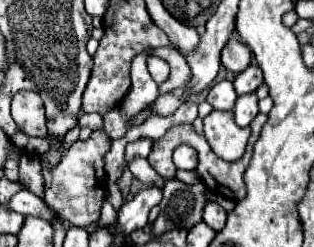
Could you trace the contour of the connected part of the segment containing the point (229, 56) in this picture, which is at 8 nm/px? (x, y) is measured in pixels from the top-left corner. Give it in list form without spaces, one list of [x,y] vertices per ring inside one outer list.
[[[229,40],[221,50],[221,64],[227,70],[239,74],[251,64],[251,50],[239,40]]]

